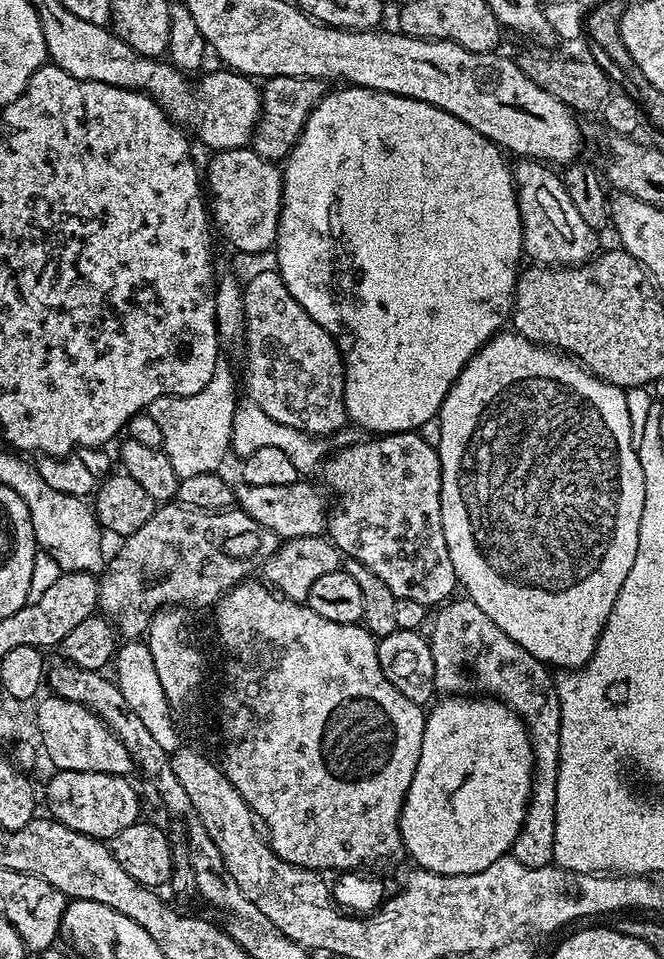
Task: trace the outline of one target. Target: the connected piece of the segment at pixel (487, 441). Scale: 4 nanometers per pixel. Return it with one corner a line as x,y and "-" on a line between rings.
501,330
476,351
462,374
458,374
454,386
450,386
442,402
438,419
438,451
442,466
442,530
450,550
450,562
454,562
459,587
468,591
465,592
467,599
473,600
482,614
486,614
486,618
498,626
498,630
514,638
522,650
532,652
534,658
543,664
556,670
571,670
587,664
614,610
618,590
622,590
622,582
626,582
626,574
630,574
630,566
634,566
634,554
638,554
638,526
642,522
642,506
646,498
640,454
632,444
625,389
600,380
567,354
530,342
515,330

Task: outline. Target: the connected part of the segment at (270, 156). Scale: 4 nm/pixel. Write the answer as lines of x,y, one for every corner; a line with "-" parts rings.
269,76
260,88
260,120
250,146
263,160
283,162
294,150
314,106
326,95
326,84
309,76

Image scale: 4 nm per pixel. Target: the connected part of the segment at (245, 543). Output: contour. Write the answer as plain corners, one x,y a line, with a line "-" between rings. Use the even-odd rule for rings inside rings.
164,502
156,513
134,534
123,537
116,557
109,559
99,573
100,603
99,611
112,621
124,638
140,638
147,633
148,624
161,608
168,606
189,606
197,604
204,608
215,605
221,596
227,594
233,586
249,579
255,570
263,569
264,563
278,547
278,537
274,530
254,522
250,514
241,512
233,506
227,512
207,512
197,508
188,508
179,502

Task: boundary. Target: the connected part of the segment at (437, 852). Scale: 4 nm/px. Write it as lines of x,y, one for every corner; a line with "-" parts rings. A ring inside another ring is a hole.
448,694
440,698
432,712
430,708
430,715
424,722
422,754
418,758
414,778
400,811
400,837
404,843
404,852
412,855
411,863
415,867
443,876
474,874
478,870
486,870
490,862
498,862
498,858
511,853
512,843
514,838
518,838
518,830
528,809
528,799
532,793
532,773
528,770
520,772
520,789
512,796
512,802
506,804
504,810
498,810
498,816
494,820
496,824
484,824
490,804
496,796
492,792
495,779
490,770
492,756
488,752
524,752
525,738
526,744
532,744
528,737
528,727
516,713
495,698

